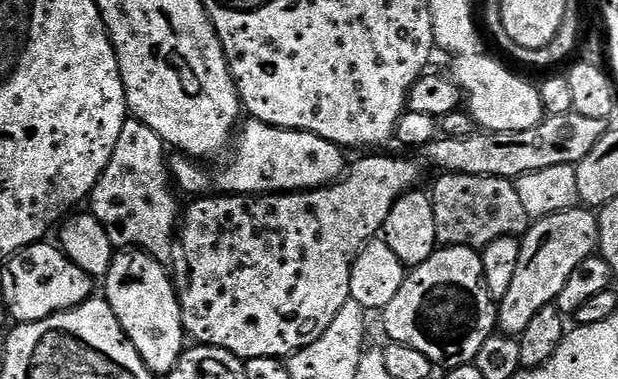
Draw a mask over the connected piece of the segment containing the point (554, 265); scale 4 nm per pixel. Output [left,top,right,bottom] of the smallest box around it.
[497,207,598,338]

